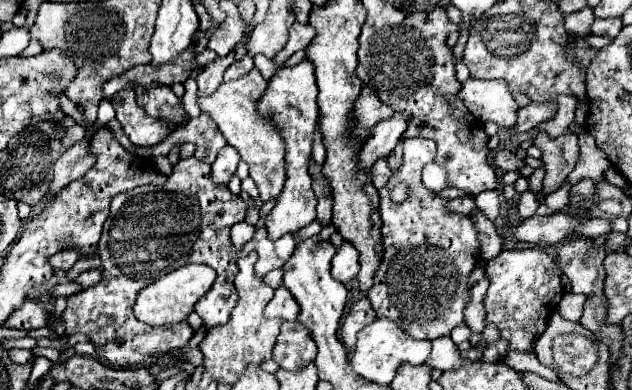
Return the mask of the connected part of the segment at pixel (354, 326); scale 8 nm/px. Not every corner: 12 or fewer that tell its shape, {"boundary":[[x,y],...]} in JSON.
{"boundary":[[368,298],[356,302],[344,318],[342,342],[356,346],[356,334],[376,318]]}

